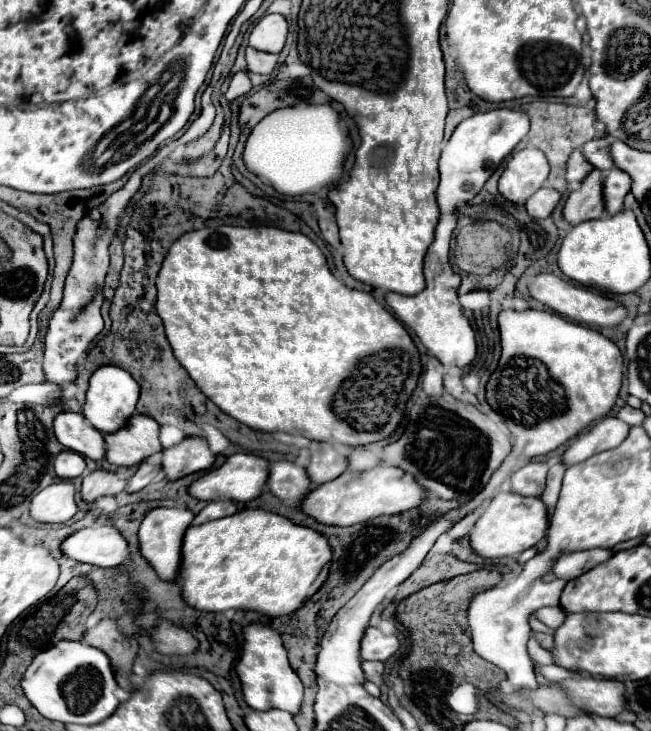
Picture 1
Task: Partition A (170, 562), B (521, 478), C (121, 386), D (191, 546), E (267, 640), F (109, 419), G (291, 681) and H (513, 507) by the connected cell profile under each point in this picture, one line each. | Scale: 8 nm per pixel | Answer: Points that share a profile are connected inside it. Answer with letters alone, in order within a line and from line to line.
A
B
C F
D
E G
H

